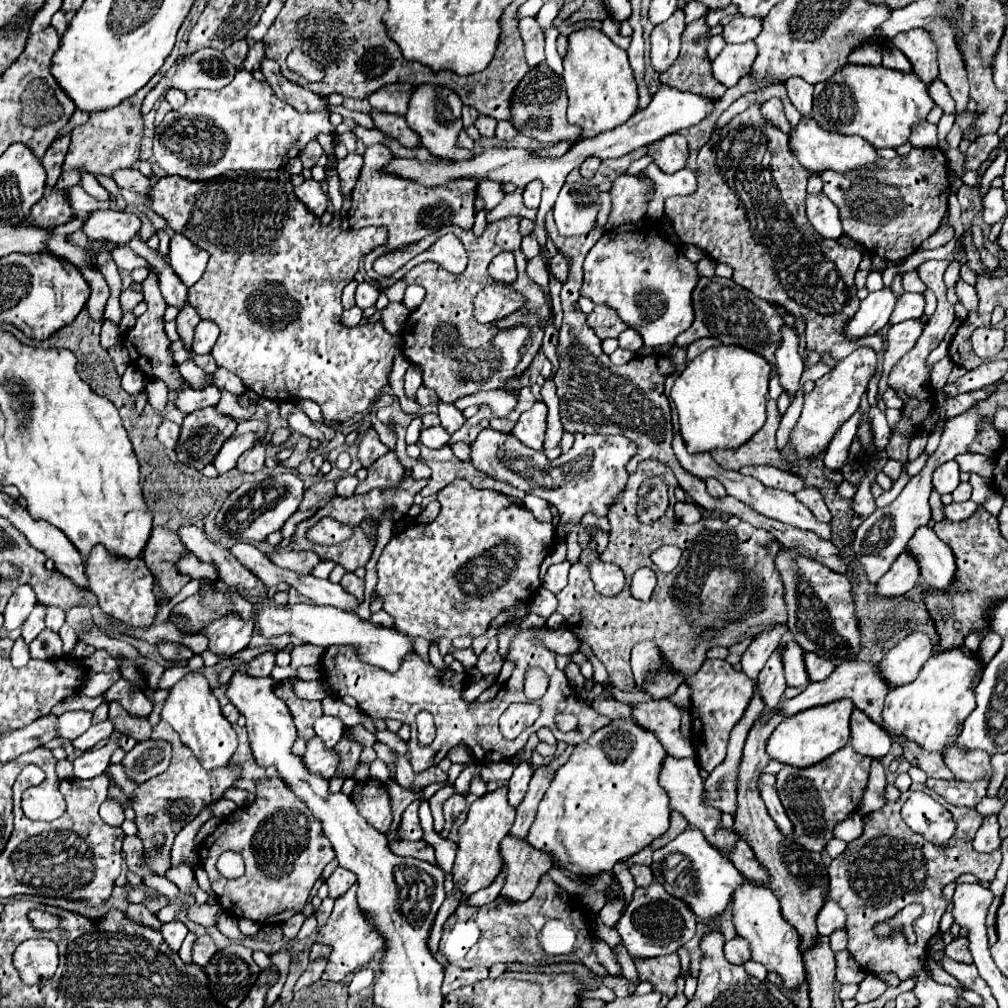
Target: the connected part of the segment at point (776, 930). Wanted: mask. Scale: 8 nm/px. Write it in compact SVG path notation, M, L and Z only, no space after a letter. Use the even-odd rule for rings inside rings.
M743 876L743 884L739 884L733 892L733 924L741 938L749 942L751 960L763 964L767 972L775 972L781 976L781 986L787 992L797 992L799 986L805 982L805 964L799 950L799 934L795 928L783 918L779 900L769 888L755 884L755 880Z

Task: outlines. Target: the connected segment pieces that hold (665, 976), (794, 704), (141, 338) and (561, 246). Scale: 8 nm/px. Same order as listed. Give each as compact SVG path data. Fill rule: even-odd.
M667 954L659 958L637 958L635 968L641 980L649 980L657 992L667 994L669 998L675 996L675 978L681 972L679 956Z
M851 660L851 662L843 662L839 664L833 674L823 680L823 682L811 682L799 696L791 698L791 700L781 700L781 704L777 706L777 710L785 712L785 716L793 716L801 710L813 708L813 706L821 706L821 704L829 704L833 700L841 700L841 698L851 698L853 704L863 710L871 720L875 720L877 724L883 724L883 700L889 692L887 680L881 676L881 670L877 664L869 664L869 662L861 662L861 660Z
M149 270L147 280L143 282L143 296L147 302L147 312L137 320L137 324L125 334L125 346L129 350L131 362L135 362L137 368L141 368L145 372L147 378L155 378L155 380L163 380L167 384L167 388L171 392L179 392L185 384L181 372L179 372L179 364L173 360L173 352L171 352L171 340L165 334L165 322L163 322L163 314L165 314L165 300L159 292L159 284L157 284L157 276L153 270Z
M549 212L547 214L547 232L549 232L553 244L557 246L557 250L561 250L565 256L571 258L571 272L569 272L567 282L563 284L563 290L561 290L563 324L561 324L561 330L559 330L559 366L569 366L569 368L559 368L557 374L555 374L555 386L557 386L557 394L559 394L559 410L561 410L563 428L569 430L569 432L623 434L623 436L631 438L637 444L637 454L627 464L627 470L637 468L639 460L657 458L659 462L667 464L671 470L675 470L675 478L677 478L679 486L701 508L705 508L709 512L723 512L723 514L729 514L729 516L737 516L737 518L749 522L755 528L763 528L763 530L771 532L783 546L793 546L793 542L797 542L797 548L803 554L809 554L809 556L817 558L821 564L825 564L833 572L845 574L847 564L843 562L843 558L841 558L841 554L839 554L839 550L835 548L833 542L819 540L819 536L815 536L813 532L795 528L795 526L779 522L775 518L767 518L767 516L755 512L753 508L749 508L747 504L735 500L733 496L713 498L707 492L705 482L699 480L697 476L689 474L679 464L679 460L675 458L673 448L671 448L671 440L673 440L671 408L669 408L669 402L663 394L665 378L671 372L675 372L673 364L665 356L655 356L655 358L653 356L639 356L639 358L633 358L633 366L613 366L609 356L601 348L599 336L595 334L595 330L589 328L587 316L581 312L581 308L577 304L579 290L581 290L581 284L583 284L583 260L585 260L587 252L591 250L591 246L601 238L601 234L605 230L603 228L593 228L593 232L587 234L587 236L563 238L555 232L555 224L553 224L551 212ZM567 370L569 370L569 376L567 376Z

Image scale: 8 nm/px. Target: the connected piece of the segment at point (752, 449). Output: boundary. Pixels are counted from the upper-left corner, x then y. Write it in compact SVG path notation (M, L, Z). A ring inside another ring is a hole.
M769 398L767 422L763 424L763 428L741 448L711 450L713 460L727 470L739 470L741 466L777 466L781 470L789 470L791 464L783 460L781 450L777 450L777 442L775 442L779 422L781 422L781 414L777 410L777 402Z

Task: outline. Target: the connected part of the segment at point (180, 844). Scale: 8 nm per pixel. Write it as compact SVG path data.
M214 803L205 807L192 822L187 824L187 828L183 828L175 836L175 842L173 842L173 848L171 848L171 864L173 866L177 866L179 862L189 862L191 868L195 866L195 862L197 862L197 846L195 846L193 838L195 838L197 830L213 816L211 805Z

